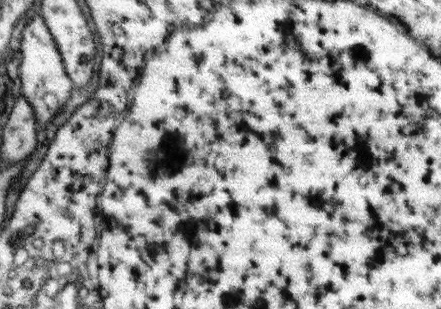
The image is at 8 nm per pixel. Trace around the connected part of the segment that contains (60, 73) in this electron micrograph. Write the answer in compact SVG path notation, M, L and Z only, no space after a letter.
M42 15L34 16L23 29L22 61L18 67L17 78L22 82L22 96L34 108L34 118L36 118L39 128L50 124L50 120L60 110L64 110L62 106L70 100L70 92L72 92L72 80L68 78L65 61L62 60L62 54L58 50L56 42Z

